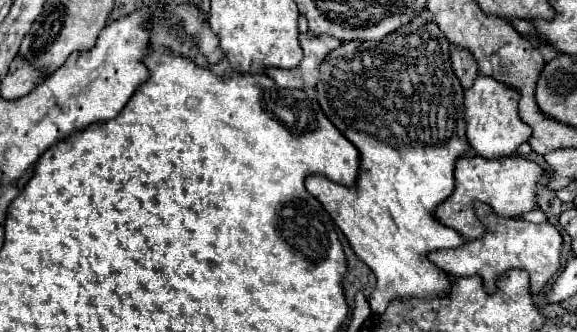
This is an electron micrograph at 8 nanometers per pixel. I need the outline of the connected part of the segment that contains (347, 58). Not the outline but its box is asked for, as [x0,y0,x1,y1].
[306,16,470,314]

